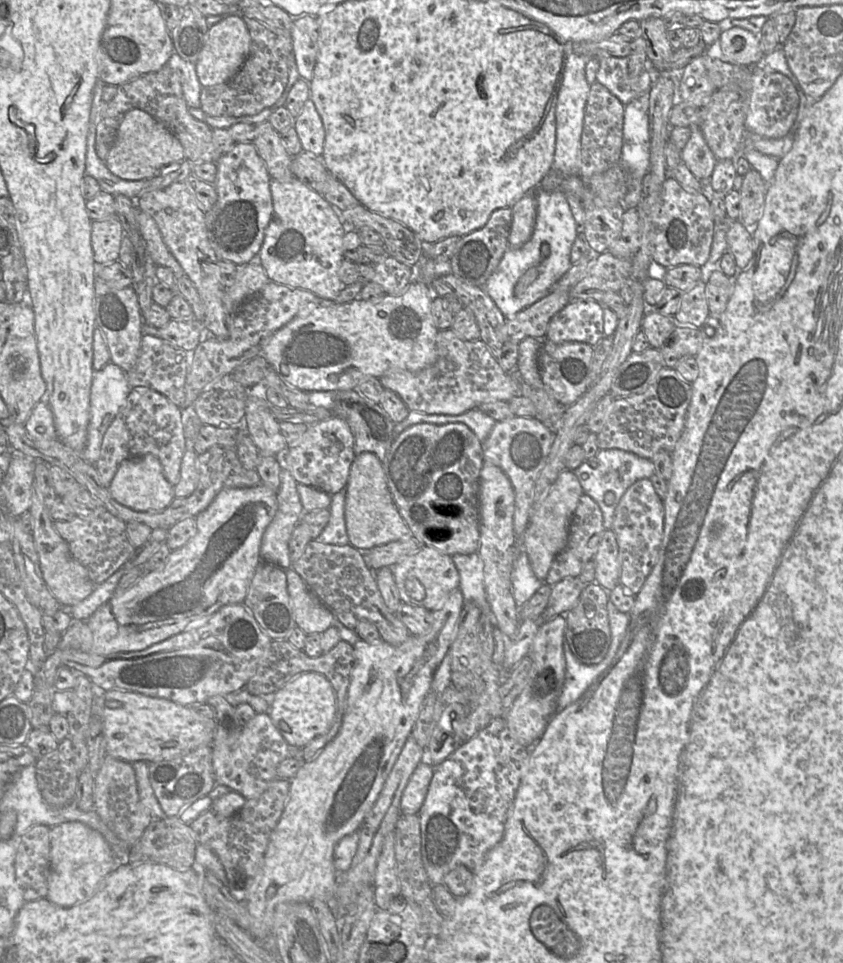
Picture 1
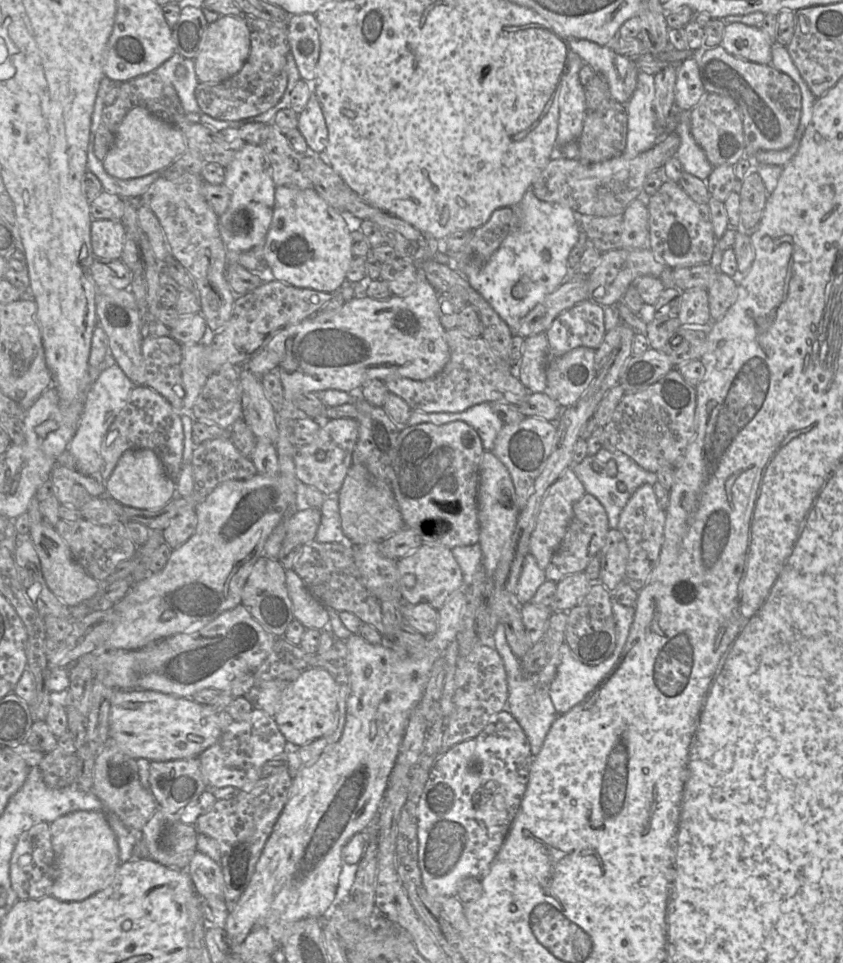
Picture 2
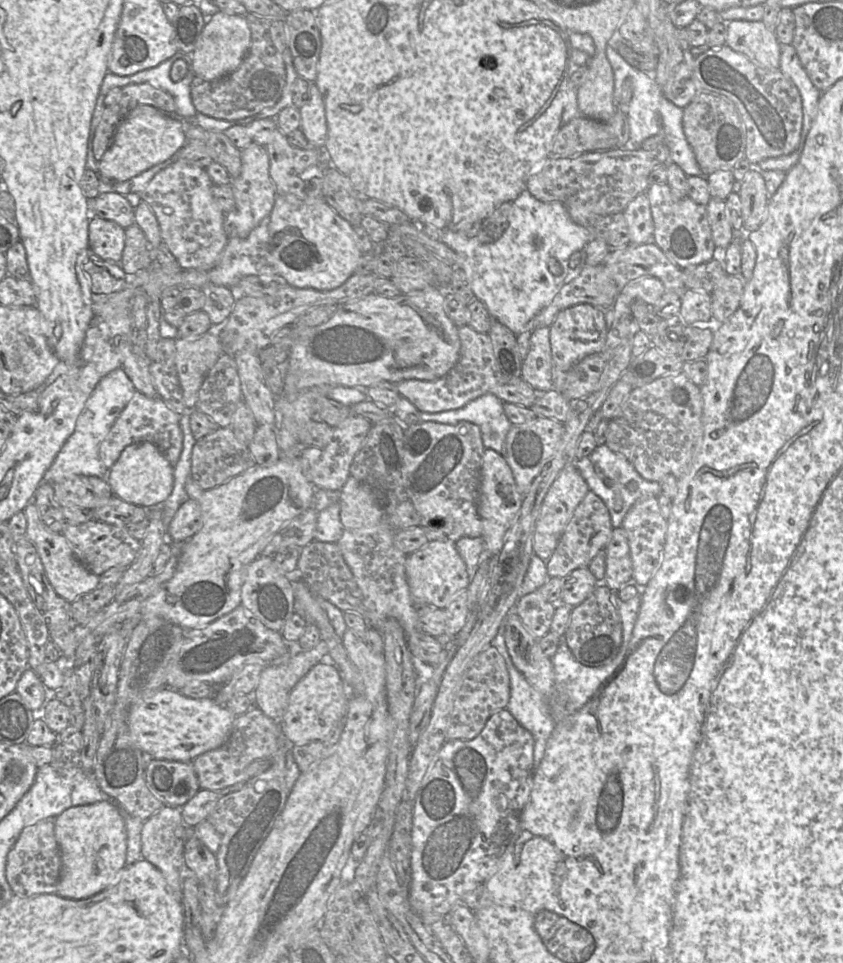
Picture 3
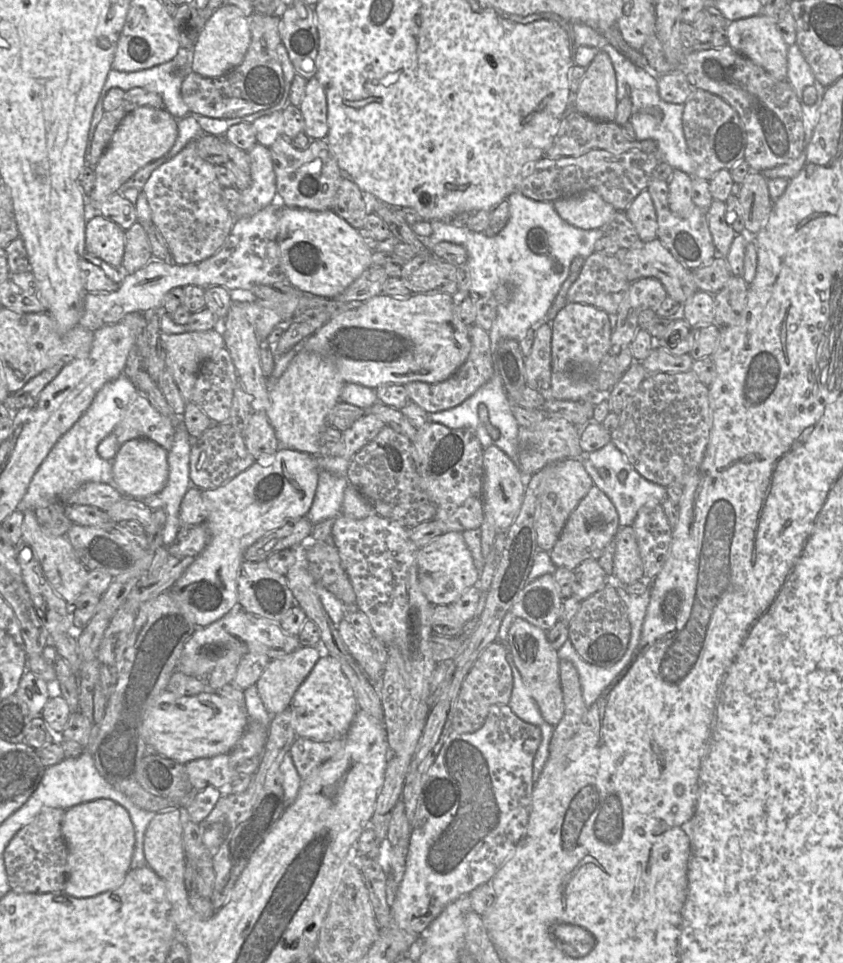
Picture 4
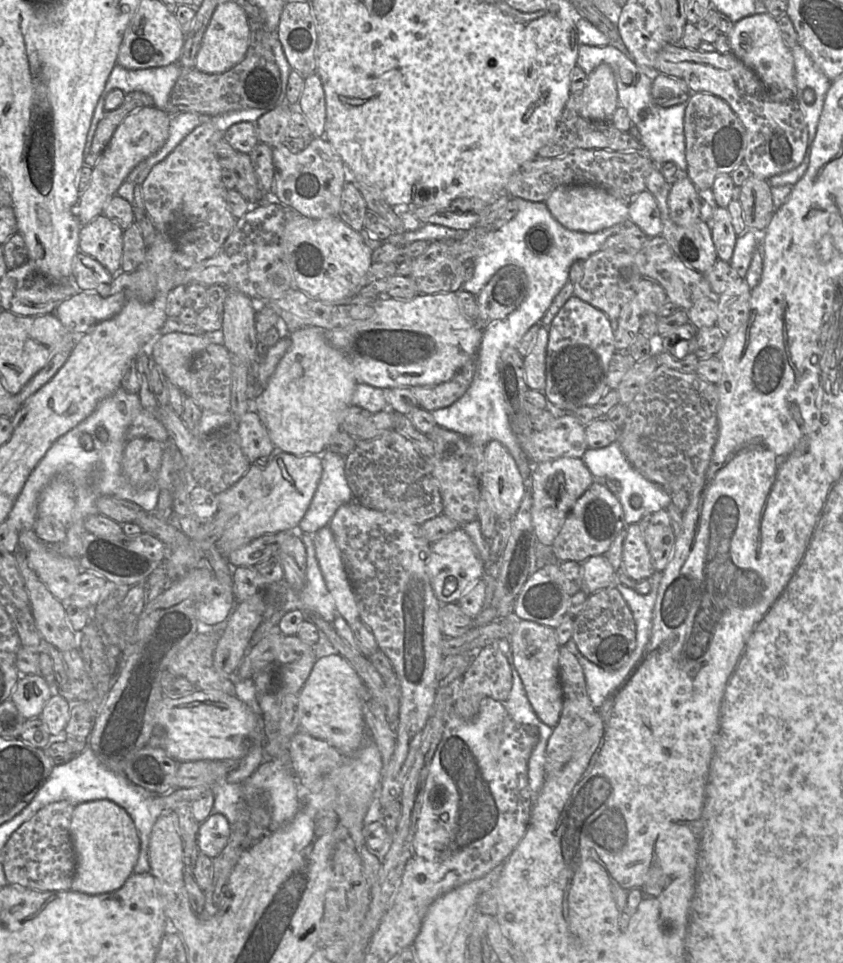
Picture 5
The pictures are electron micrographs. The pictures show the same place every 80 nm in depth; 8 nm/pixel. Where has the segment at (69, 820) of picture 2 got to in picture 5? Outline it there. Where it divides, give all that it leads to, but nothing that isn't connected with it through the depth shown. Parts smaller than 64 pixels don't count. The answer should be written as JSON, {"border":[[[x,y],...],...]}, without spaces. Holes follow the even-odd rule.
{"border":[[[98,799],[74,807],[70,833],[73,840],[76,868],[71,891],[86,894],[112,892],[134,873],[140,851],[139,834],[133,819],[117,803]]]}

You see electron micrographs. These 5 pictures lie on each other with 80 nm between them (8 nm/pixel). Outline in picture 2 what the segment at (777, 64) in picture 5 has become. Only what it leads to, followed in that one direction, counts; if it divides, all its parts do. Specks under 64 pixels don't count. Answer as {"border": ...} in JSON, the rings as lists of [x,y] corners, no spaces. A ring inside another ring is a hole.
{"border":[[[729,23],[724,29],[720,46],[734,56],[770,65],[772,44],[769,37],[758,27]]]}

